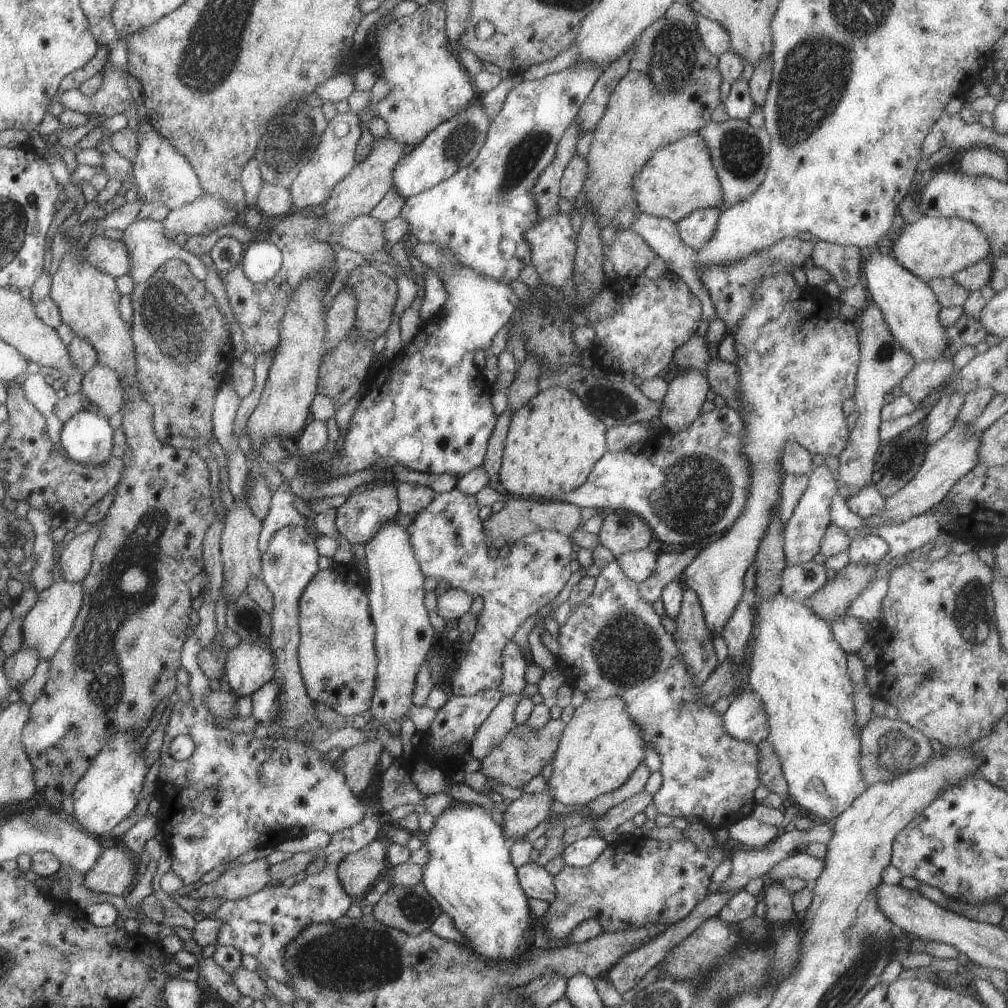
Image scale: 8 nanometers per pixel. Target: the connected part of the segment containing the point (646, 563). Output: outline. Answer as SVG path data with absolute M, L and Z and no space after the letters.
M646 548L622 553L615 560L624 575L634 582L641 583L654 572L657 565L657 555L654 550Z

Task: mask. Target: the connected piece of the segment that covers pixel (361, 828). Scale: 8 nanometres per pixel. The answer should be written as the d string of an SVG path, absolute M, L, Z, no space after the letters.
M367 808L367 816L351 829L331 834L331 840L325 848L326 864L322 872L308 875L307 878L292 887L282 884L270 884L250 896L233 901L223 901L216 912L207 915L221 920L216 944L233 946L242 956L250 954L259 964L259 971L265 977L272 977L278 982L289 984L289 972L286 965L287 946L299 934L314 923L338 921L350 908L350 898L338 874L340 862L364 845L376 840L382 833L380 815L376 808Z

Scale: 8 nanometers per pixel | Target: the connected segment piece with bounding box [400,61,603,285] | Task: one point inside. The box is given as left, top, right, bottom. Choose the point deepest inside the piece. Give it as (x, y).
(481, 214)

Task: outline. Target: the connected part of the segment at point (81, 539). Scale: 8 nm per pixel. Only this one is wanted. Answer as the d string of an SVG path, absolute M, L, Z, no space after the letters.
M101 522L93 524L88 530L76 536L60 553L57 561L61 567L61 579L69 583L82 583L91 572L94 550L101 531Z

